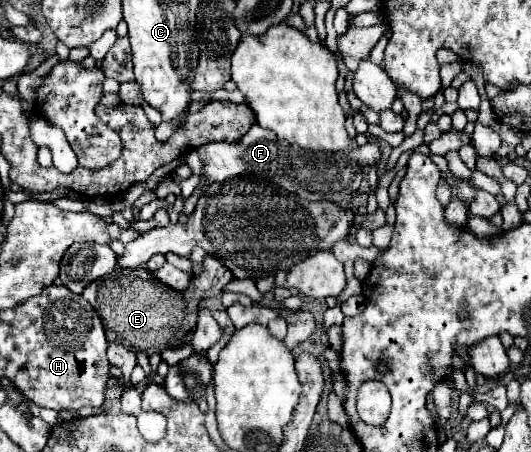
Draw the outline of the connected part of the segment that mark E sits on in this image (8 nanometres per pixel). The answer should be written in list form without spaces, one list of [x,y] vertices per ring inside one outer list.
[[[206,255],[202,267],[204,267],[202,273],[192,279],[188,291],[184,293],[164,287],[144,269],[122,271],[122,267],[116,267],[110,277],[90,283],[84,289],[82,297],[86,297],[86,301],[100,315],[108,341],[120,341],[130,351],[144,351],[148,355],[154,355],[162,353],[164,349],[172,349],[180,337],[184,337],[194,329],[186,325],[186,313],[190,303],[198,301],[202,293],[222,291],[224,285],[232,281],[230,269],[220,259]]]

